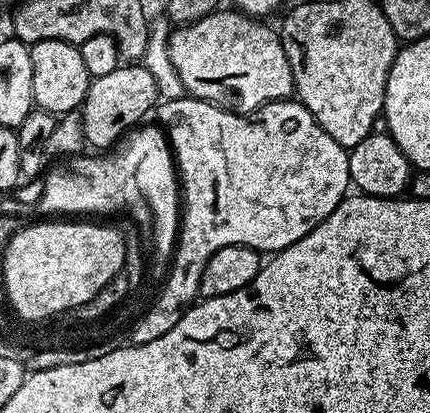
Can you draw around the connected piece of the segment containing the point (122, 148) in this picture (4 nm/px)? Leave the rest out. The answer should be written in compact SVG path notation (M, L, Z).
M158 125L136 127L128 131L109 151L100 154L78 154L58 161L55 168L50 167L42 179L42 196L37 208L45 216L99 216L111 214L123 208L138 204L138 197L132 193L138 175L140 161L145 156L160 153L159 146L166 141L166 133Z

